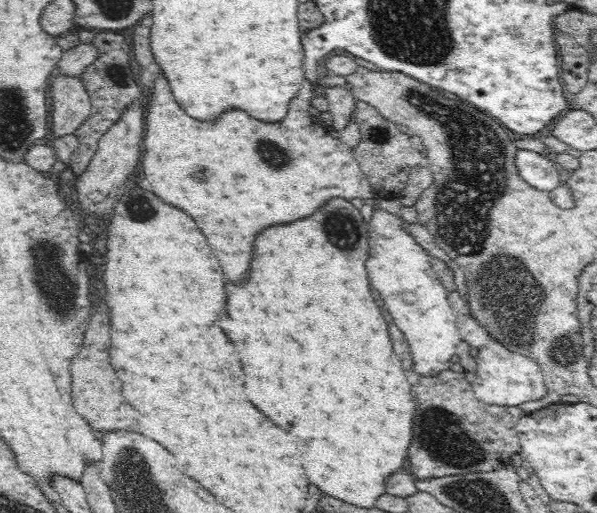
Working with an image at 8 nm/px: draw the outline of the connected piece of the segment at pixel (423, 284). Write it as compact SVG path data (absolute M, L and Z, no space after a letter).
M375 209L368 221L371 251L367 259L367 275L373 289L379 291L393 323L401 329L409 343L413 369L421 376L431 377L450 369L451 356L462 337L457 326L458 318L449 307L447 291L431 269L430 255L401 226L403 219L399 214Z

